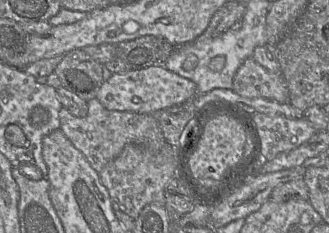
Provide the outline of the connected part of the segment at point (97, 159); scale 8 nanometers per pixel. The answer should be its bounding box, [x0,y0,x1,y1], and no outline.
[59,98,166,173]

